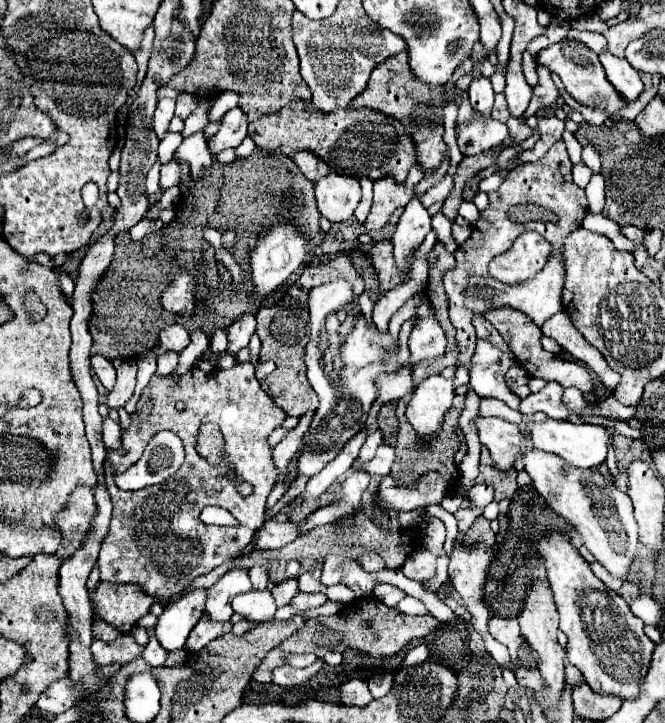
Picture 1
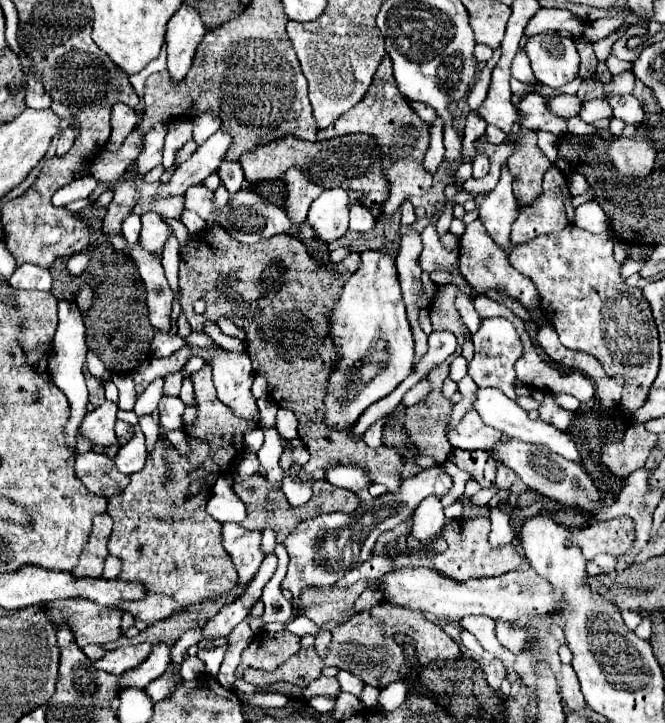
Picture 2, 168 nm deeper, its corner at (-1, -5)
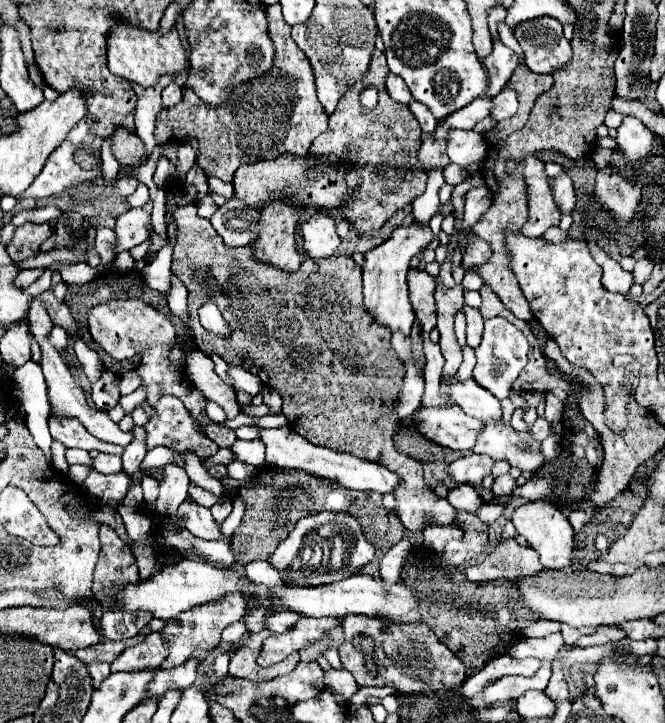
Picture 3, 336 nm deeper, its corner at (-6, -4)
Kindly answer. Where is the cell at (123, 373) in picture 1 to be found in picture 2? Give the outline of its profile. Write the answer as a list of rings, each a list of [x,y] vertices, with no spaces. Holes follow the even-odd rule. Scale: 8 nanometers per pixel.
[[[102,403],[94,411],[86,413],[80,425],[80,433],[88,437],[94,445],[114,445],[116,443],[116,433],[114,433],[116,413],[118,413],[116,403]]]

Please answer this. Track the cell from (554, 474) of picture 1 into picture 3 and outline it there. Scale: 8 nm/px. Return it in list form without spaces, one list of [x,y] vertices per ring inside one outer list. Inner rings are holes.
[[[503,420],[483,422],[473,452],[487,454],[493,460],[507,460],[523,472],[539,472],[539,468],[543,468],[539,442],[535,442],[527,432],[515,432]]]

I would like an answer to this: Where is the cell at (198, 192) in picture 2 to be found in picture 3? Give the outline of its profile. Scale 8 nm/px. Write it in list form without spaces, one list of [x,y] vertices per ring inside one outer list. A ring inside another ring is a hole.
[[[234,197],[225,206],[217,208],[211,218],[213,228],[223,238],[225,248],[247,246],[253,236],[257,236],[257,216],[261,210],[246,208],[243,200]]]

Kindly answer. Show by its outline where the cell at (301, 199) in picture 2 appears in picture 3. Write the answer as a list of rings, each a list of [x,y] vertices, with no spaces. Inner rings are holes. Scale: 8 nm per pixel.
[[[269,204],[259,214],[259,234],[249,244],[257,262],[275,266],[283,272],[295,272],[301,266],[301,254],[295,244],[297,206]]]

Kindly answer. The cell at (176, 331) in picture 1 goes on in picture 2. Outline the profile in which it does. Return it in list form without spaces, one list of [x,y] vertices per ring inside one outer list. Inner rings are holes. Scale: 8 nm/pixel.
[[[170,373],[164,377],[164,395],[178,395],[180,393],[180,385],[182,385],[182,373]]]

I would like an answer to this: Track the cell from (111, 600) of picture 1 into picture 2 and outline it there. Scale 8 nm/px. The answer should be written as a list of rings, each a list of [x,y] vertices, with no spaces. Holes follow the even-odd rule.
[[[86,597],[52,601],[44,607],[48,607],[54,625],[70,621],[68,625],[72,625],[72,631],[76,633],[76,643],[80,647],[88,643],[104,645],[122,637],[122,609],[118,607],[102,607]]]

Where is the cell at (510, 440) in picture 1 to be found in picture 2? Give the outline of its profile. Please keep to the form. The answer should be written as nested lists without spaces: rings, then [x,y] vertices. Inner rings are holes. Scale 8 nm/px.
[[[470,411],[464,415],[464,419],[460,421],[460,425],[448,433],[448,441],[452,443],[452,447],[458,449],[482,449],[482,451],[490,451],[498,445],[502,433],[484,425],[480,415],[476,411]]]

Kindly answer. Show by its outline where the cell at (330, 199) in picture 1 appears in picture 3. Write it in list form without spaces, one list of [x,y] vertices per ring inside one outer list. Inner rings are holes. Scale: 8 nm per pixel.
[[[317,212],[301,226],[303,250],[309,258],[321,260],[335,254],[341,244],[341,238],[335,232],[335,220],[325,212]]]

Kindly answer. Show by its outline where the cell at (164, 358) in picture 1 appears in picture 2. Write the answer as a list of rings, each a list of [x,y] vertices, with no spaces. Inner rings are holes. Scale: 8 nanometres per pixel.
[[[154,379],[154,381],[148,385],[148,389],[138,397],[138,401],[136,401],[136,405],[134,405],[134,413],[136,413],[138,417],[156,411],[158,401],[162,399],[162,385],[164,385],[162,379]]]

